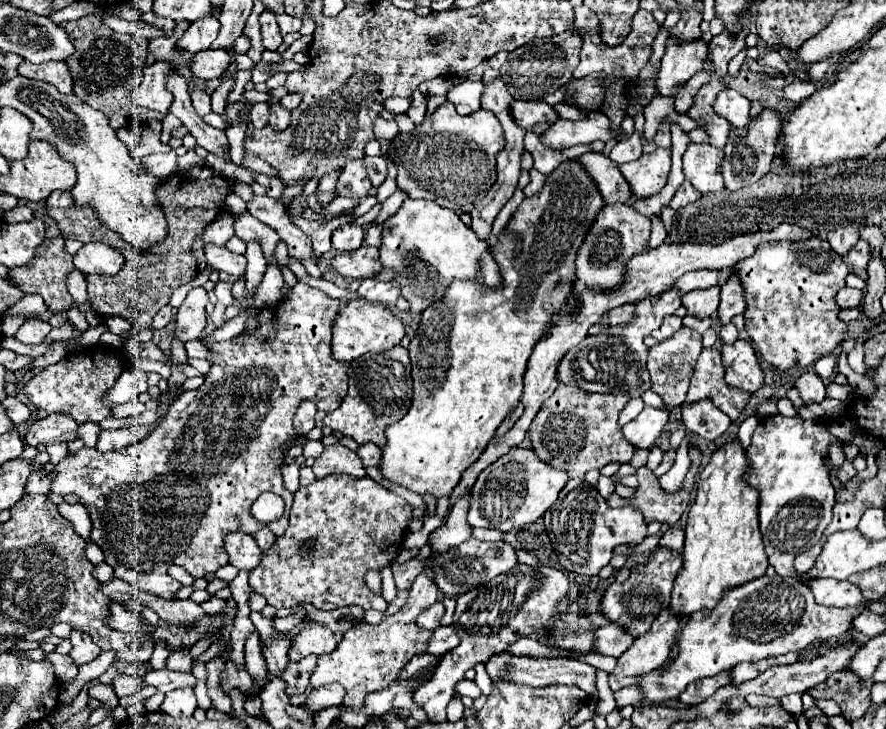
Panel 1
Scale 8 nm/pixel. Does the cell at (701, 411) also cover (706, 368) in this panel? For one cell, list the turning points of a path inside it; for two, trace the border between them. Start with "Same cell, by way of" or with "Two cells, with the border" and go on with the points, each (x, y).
Two cells, with the border (685, 403), (694, 404), (701, 400), (711, 400), (721, 412), (731, 417), (732, 421)

